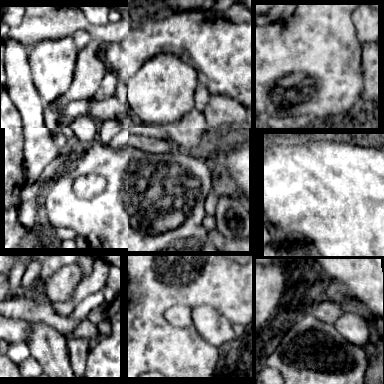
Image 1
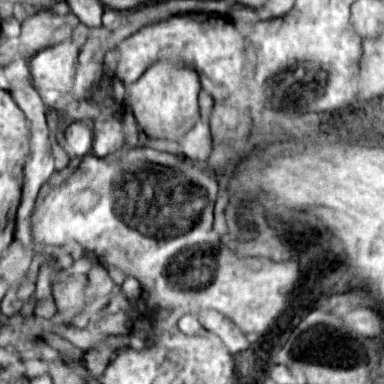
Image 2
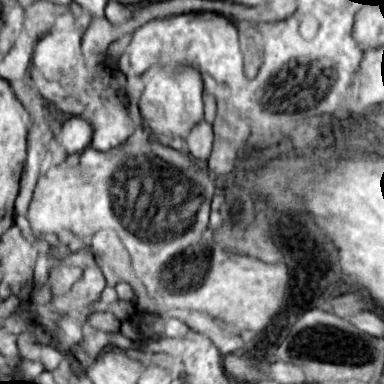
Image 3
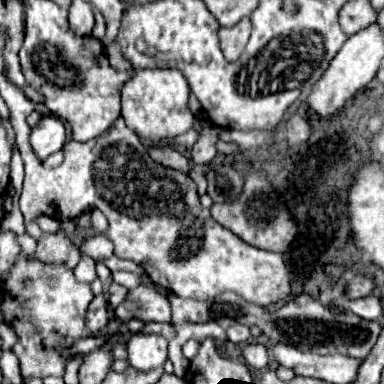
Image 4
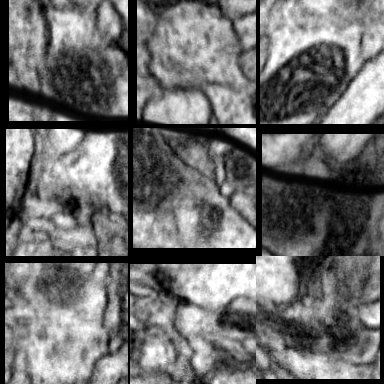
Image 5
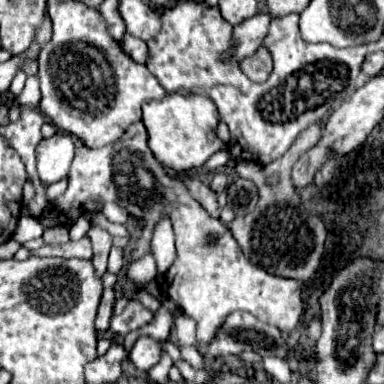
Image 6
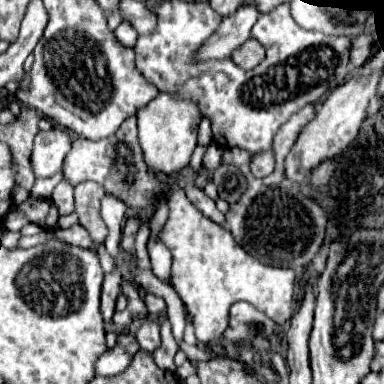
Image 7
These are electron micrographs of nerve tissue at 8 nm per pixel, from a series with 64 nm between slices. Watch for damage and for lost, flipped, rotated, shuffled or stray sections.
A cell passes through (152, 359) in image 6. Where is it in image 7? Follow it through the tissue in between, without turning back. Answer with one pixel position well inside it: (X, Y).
(149, 335)

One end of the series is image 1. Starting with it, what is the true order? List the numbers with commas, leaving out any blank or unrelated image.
1, 2, 3, 4, 5, 6, 7

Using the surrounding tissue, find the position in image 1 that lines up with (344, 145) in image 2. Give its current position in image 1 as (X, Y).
(347, 152)

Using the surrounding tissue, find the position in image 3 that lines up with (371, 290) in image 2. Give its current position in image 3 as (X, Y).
(363, 295)

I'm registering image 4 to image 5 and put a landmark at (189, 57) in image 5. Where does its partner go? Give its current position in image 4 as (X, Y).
(165, 40)

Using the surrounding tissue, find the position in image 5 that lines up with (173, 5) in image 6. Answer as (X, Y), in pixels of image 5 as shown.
(172, 2)

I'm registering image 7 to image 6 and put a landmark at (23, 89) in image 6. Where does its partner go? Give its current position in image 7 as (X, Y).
(19, 83)

